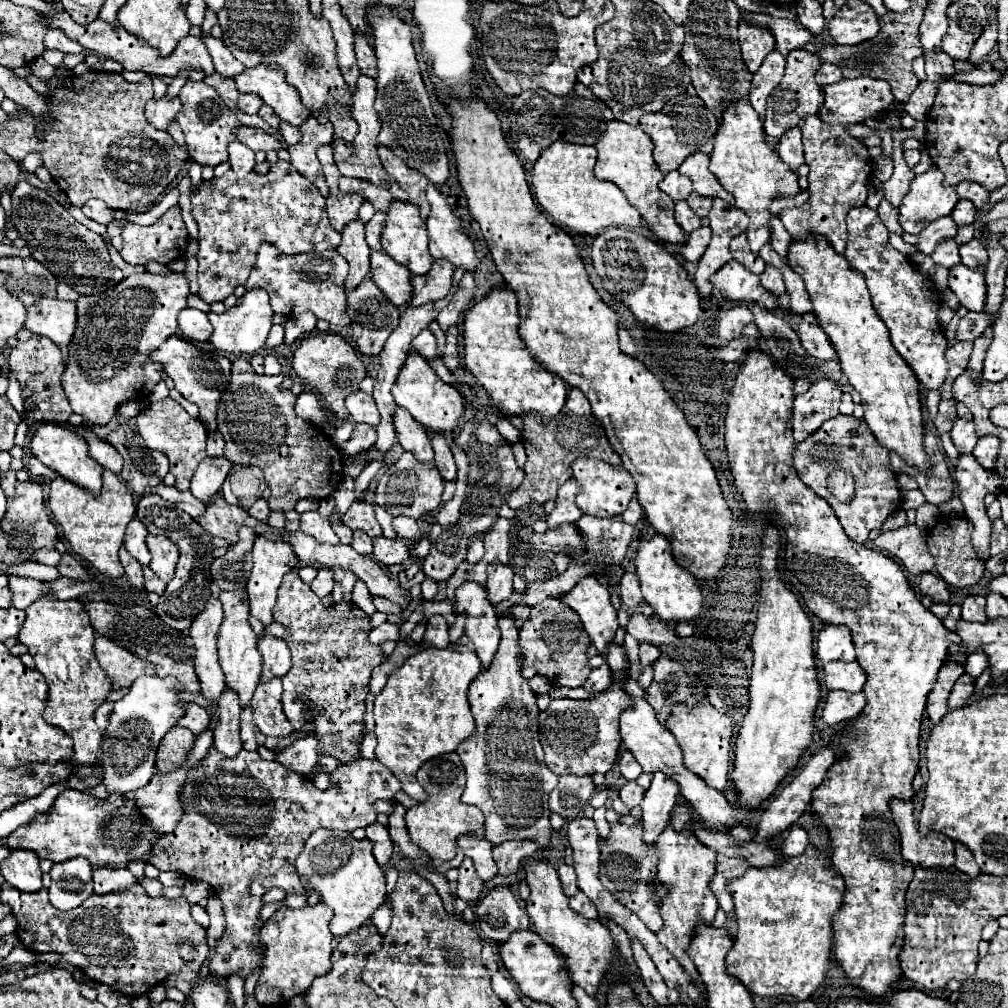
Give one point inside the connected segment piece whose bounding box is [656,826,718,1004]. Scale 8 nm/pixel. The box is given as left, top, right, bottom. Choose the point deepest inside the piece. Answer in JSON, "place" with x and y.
{"place":[685,866]}

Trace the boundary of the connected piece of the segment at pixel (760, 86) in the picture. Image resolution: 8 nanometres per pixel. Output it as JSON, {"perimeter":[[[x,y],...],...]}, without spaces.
{"perimeter":[[[776,50],[770,52],[766,56],[766,60],[762,62],[760,70],[752,78],[750,102],[752,102],[754,110],[760,114],[762,122],[764,122],[764,114],[766,114],[766,98],[780,84],[782,74],[784,74],[784,62],[786,60],[784,60],[782,54],[778,54]]]}

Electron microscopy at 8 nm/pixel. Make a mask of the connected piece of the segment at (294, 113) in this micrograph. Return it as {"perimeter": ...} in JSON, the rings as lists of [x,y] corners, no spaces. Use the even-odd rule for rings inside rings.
{"perimeter":[[[278,66],[246,68],[234,78],[238,92],[250,92],[262,98],[264,104],[272,106],[280,120],[300,126],[310,116],[308,108],[300,102],[298,90],[284,80],[284,72]]]}

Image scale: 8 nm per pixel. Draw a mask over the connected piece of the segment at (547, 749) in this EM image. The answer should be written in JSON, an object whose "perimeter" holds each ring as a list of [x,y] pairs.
{"perimeter":[[[612,644],[610,652],[606,656],[610,668],[614,670],[614,684],[588,700],[568,700],[558,698],[552,700],[550,706],[540,712],[540,744],[544,748],[544,762],[556,776],[594,776],[594,774],[606,774],[618,754],[620,746],[620,734],[618,734],[618,718],[620,712],[630,704],[630,698],[622,690],[622,682],[626,678],[626,652],[622,646]]]}

